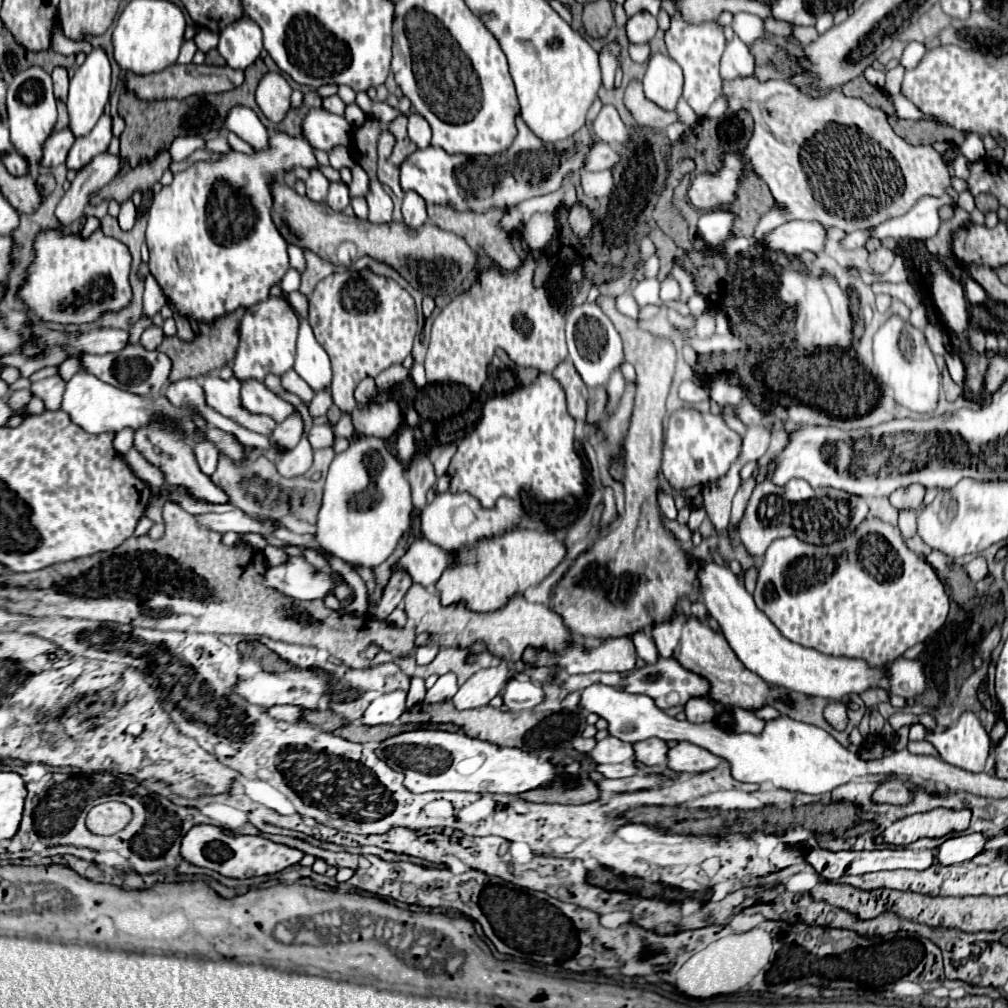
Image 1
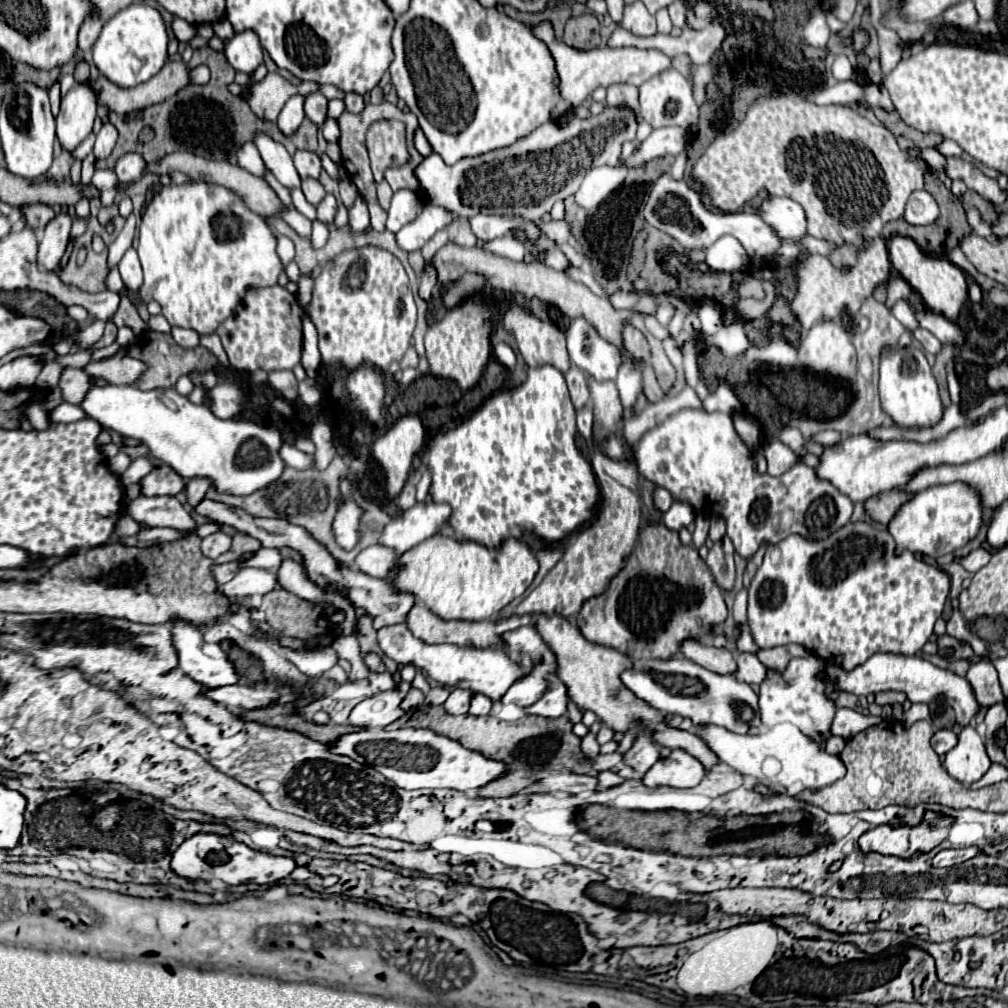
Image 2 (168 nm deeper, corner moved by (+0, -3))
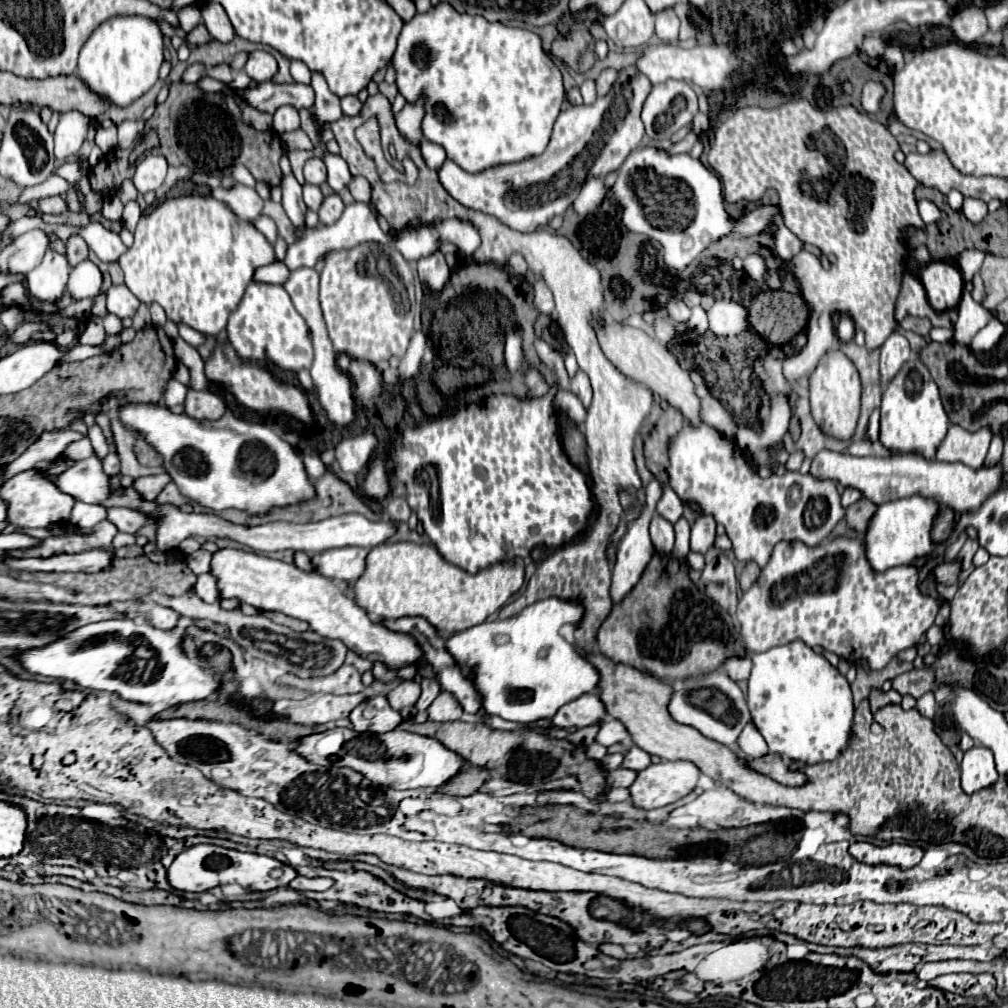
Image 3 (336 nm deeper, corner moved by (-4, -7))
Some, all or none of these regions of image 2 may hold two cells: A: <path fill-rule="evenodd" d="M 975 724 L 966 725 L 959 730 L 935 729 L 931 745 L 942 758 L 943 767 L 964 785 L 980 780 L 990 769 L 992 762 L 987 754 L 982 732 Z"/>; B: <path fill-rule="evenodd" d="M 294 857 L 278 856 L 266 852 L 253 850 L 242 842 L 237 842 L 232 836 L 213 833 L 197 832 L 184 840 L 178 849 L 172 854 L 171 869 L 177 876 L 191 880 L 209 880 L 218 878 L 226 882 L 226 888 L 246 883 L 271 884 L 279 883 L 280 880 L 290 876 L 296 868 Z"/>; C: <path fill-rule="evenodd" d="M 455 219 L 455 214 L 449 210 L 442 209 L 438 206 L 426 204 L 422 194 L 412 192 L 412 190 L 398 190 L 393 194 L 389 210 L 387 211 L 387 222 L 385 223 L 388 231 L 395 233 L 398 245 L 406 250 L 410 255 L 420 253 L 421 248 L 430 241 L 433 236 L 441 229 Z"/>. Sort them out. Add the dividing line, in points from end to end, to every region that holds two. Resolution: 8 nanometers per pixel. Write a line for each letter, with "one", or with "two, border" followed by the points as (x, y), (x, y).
A: two, border (958, 730), (956, 733), (957, 741), (942, 758)
B: one
C: two, border (426, 204), (414, 221), (402, 226), (395, 233)

